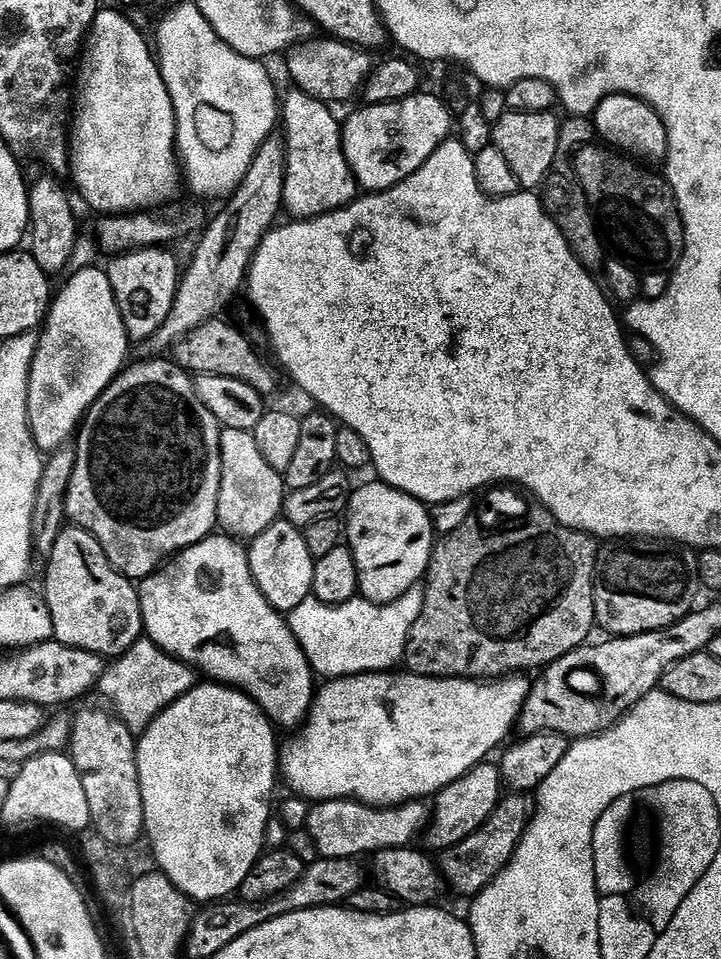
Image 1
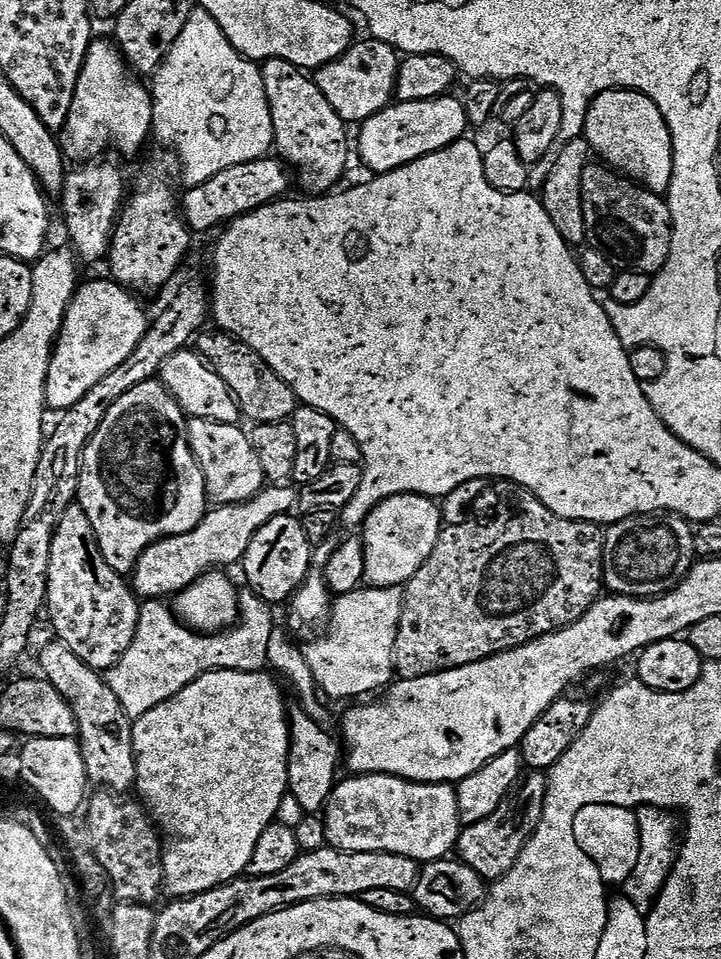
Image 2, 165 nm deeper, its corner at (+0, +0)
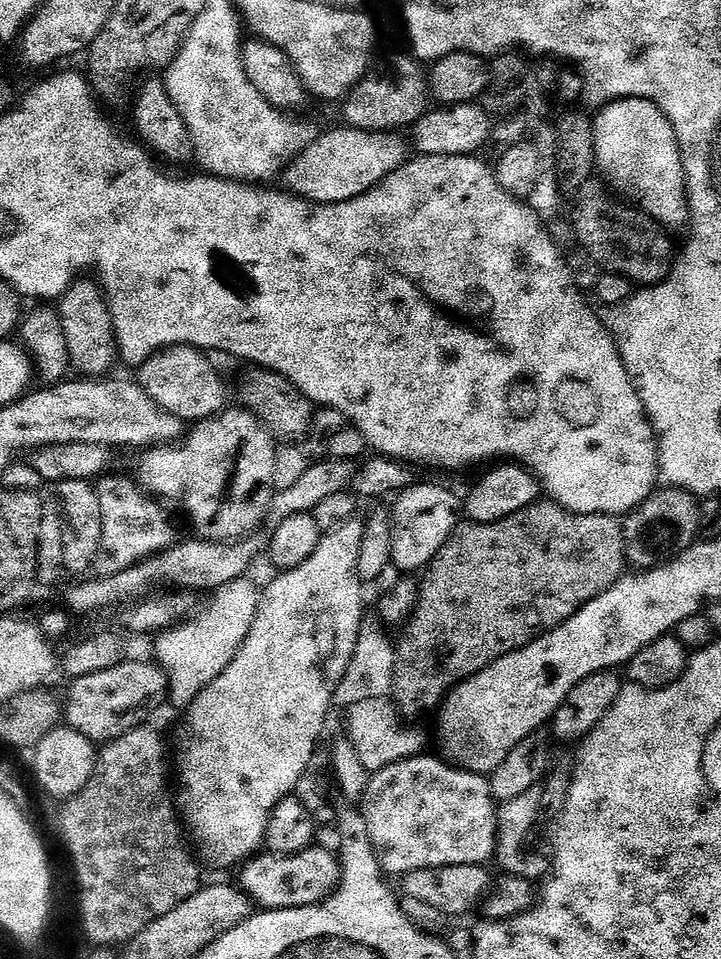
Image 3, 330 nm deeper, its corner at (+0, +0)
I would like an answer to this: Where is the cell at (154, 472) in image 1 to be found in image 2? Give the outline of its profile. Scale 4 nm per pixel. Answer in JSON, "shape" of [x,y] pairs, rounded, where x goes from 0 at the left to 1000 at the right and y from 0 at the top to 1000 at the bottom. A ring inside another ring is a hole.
{"shape":[[[212,394],[186,403],[186,407],[175,407],[175,411],[169,411],[169,415],[164,415],[164,419],[158,419],[151,423],[147,432],[139,438],[136,448],[130,448],[125,461],[117,467],[105,519],[111,530],[119,532],[119,540],[125,540],[125,548],[130,548],[130,557],[136,561],[141,582],[147,582],[147,586],[160,596],[168,599],[182,597],[189,591],[191,582],[209,567],[227,563],[233,559],[258,557],[261,554],[269,553],[280,544],[284,535],[291,530],[288,512],[286,511],[286,503],[277,489],[277,483],[272,481],[272,475],[266,472],[266,466],[261,463],[261,439],[262,435],[255,433],[255,430],[247,423],[247,419],[241,419],[241,415],[233,410],[230,403],[222,399],[221,395]]]}

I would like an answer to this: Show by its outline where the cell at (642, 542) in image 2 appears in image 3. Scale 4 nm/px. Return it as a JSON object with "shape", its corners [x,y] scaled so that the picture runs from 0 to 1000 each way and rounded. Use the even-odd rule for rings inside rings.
{"shape":[[[915,507],[863,542],[865,582],[878,593],[897,594],[945,580],[971,559],[971,527],[950,509]]]}

